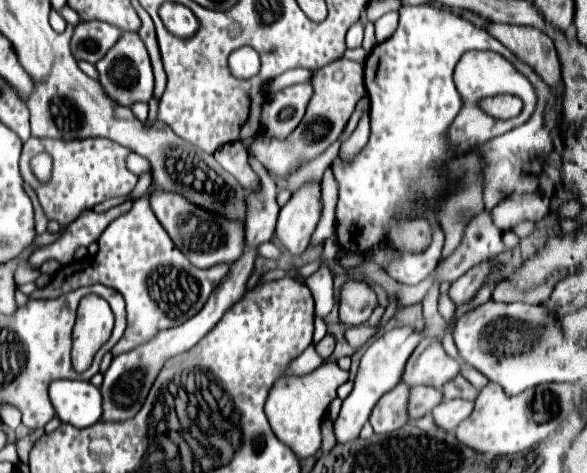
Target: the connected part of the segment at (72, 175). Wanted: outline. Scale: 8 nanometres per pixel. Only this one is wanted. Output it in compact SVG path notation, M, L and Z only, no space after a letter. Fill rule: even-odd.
M30 138L24 142L22 158L20 158L20 174L24 182L28 182L48 220L56 220L60 226L72 224L80 216L84 208L92 208L108 198L126 196L132 192L138 180L112 180L112 174L120 174L118 154L108 154L108 138L88 138L88 140L48 140L48 138ZM48 152L54 158L54 180L42 184L34 178L28 162L32 156Z

